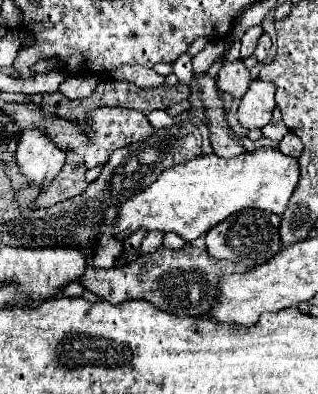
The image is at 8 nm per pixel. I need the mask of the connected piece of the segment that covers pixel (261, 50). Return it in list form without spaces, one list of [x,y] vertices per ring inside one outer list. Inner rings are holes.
[[[261,34],[259,44],[257,44],[257,48],[255,48],[255,56],[257,56],[259,62],[263,62],[263,60],[267,58],[269,48],[271,48],[271,38],[269,38],[269,34]]]

